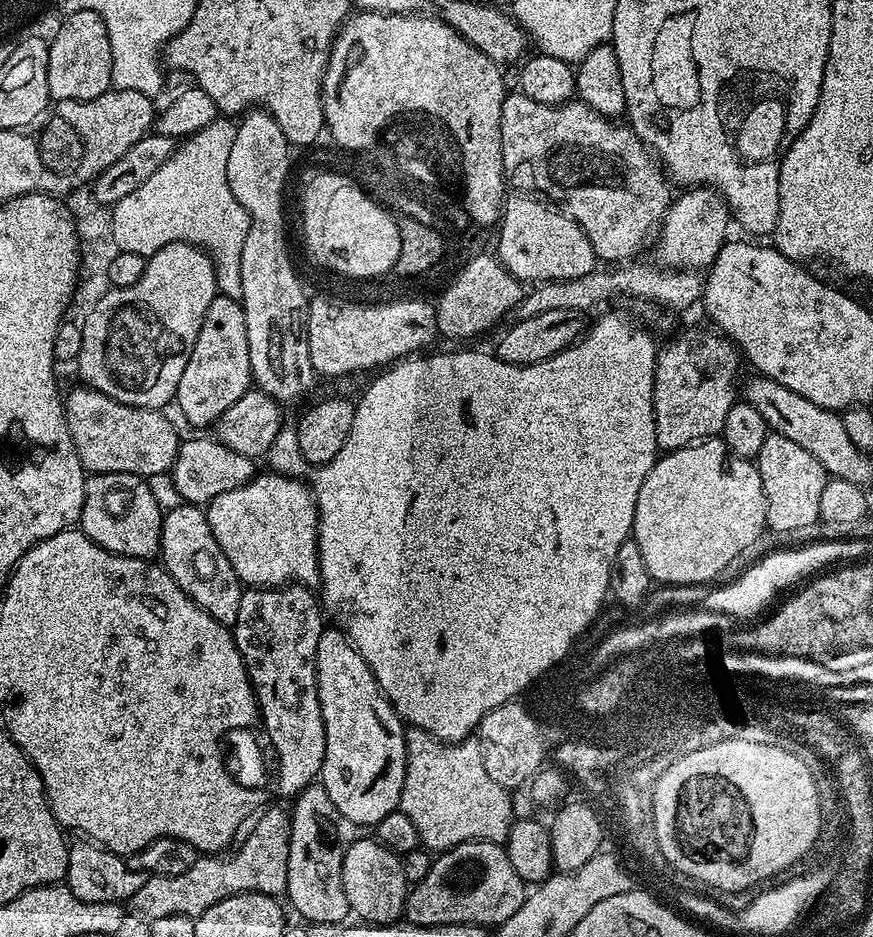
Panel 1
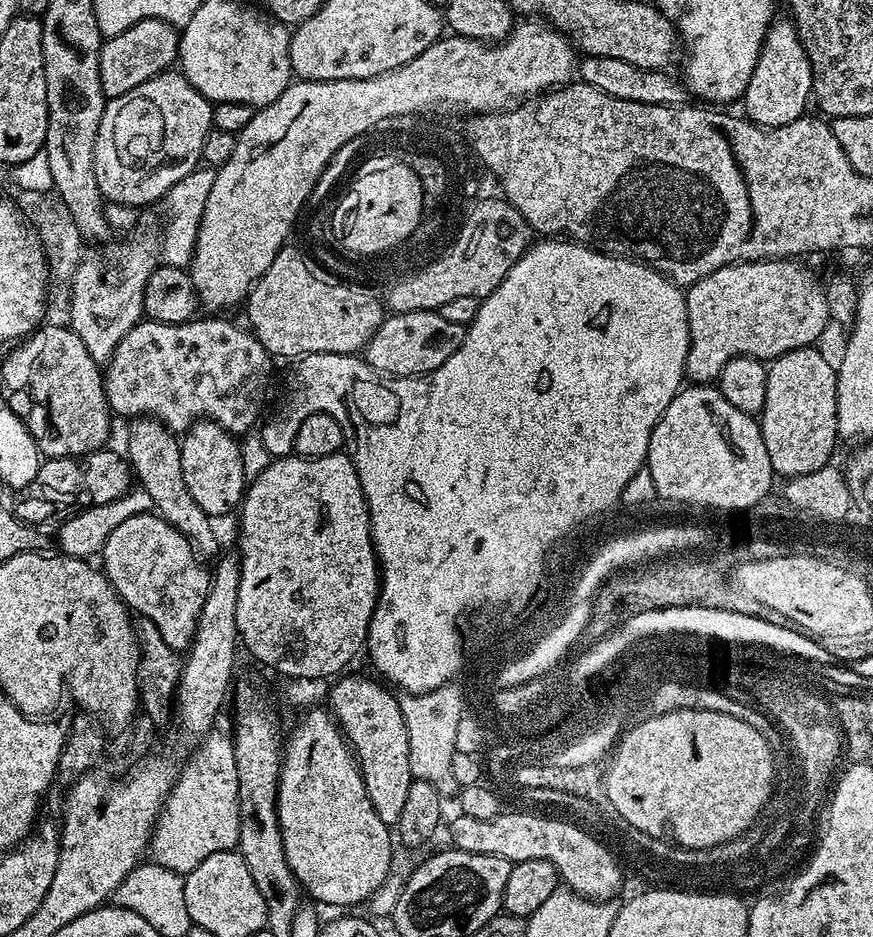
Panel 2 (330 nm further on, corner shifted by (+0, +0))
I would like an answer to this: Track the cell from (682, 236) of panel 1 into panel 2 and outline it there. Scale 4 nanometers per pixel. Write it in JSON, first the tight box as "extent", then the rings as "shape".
{"extent":[742,23,813,128],"shape":[[[773,23],[764,35],[764,45],[754,66],[754,74],[750,74],[750,82],[742,97],[743,115],[762,128],[781,128],[794,122],[805,115],[807,108],[804,107],[813,99],[812,67],[804,41],[797,34],[795,23],[780,23]]]}

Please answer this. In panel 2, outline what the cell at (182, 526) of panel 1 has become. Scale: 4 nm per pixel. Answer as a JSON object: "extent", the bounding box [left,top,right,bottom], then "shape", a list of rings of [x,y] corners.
{"extent":[102,510,212,653],"shape":[[[149,510],[126,518],[111,532],[104,543],[102,559],[104,575],[129,609],[137,617],[154,622],[170,650],[187,653],[212,585],[209,569],[204,569],[205,561],[192,543],[170,522]]]}

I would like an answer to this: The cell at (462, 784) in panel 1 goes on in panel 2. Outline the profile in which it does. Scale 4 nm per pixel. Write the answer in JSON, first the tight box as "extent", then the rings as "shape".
{"extent":[399,683,466,794],"shape":[[[459,683],[438,686],[438,690],[417,696],[404,694],[399,697],[402,718],[406,722],[406,738],[410,742],[410,770],[413,777],[430,782],[442,794],[455,793],[457,784],[453,773],[453,759],[458,751],[456,739],[462,735],[460,723],[466,715],[464,692]]]}

